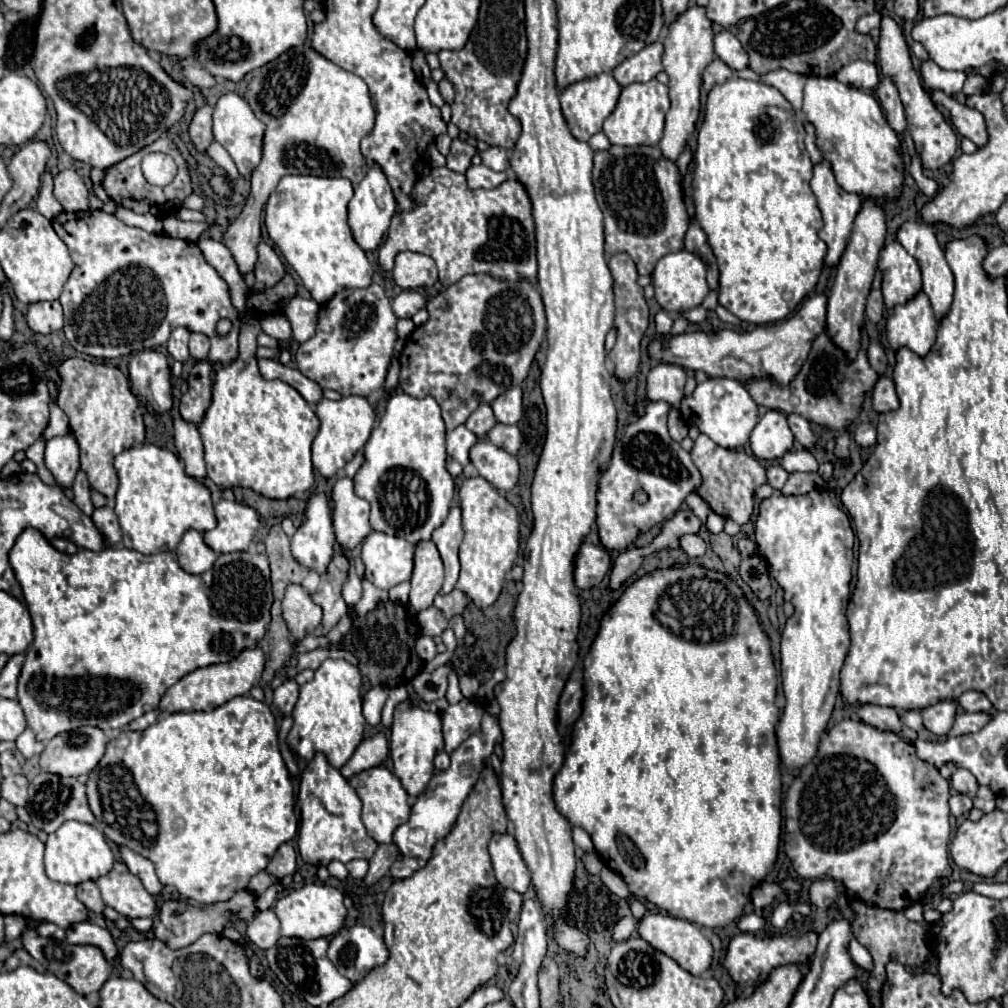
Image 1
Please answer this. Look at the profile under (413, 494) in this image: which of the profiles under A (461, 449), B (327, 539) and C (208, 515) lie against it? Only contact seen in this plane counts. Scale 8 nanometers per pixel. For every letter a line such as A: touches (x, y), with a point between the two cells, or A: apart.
A: touches (446, 458)
B: apart
C: apart

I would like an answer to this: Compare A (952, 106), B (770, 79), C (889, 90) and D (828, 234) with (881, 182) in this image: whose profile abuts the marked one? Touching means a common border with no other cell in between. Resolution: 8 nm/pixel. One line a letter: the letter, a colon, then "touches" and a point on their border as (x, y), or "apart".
A: apart
B: touches (802, 94)
C: touches (884, 114)
D: touches (837, 181)

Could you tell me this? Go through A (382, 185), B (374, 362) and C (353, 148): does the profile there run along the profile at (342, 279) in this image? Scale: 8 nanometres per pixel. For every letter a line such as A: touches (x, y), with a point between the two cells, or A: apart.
A: touches (349, 223)
B: touches (343, 290)
C: touches (303, 174)

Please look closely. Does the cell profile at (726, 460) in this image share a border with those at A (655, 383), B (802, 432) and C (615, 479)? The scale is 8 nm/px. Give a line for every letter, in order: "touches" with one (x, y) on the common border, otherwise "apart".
A: apart
B: apart
C: touches (697, 470)

